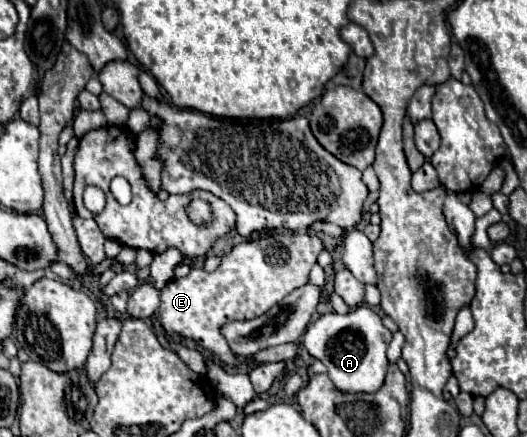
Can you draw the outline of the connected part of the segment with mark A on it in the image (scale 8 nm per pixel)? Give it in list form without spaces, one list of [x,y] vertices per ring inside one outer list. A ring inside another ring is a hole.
[[[360,305],[348,315],[338,315],[338,313],[320,315],[306,329],[302,345],[308,349],[308,353],[314,359],[320,359],[326,365],[328,377],[340,391],[372,393],[380,389],[380,385],[384,383],[384,375],[388,367],[386,347],[390,341],[392,341],[392,333],[382,325],[382,319],[370,307]]]

